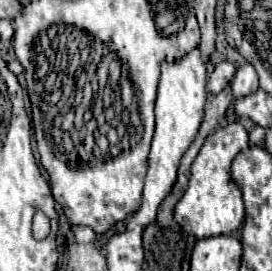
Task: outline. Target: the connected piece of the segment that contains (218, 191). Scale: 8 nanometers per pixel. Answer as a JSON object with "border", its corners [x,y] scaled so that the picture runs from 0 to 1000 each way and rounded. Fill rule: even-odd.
{"border":[[[838,450],[794,472],[772,509],[757,509],[728,576],[699,620],[699,672],[676,723],[640,760],[640,812],[728,886],[779,878],[809,863],[853,863],[897,812],[897,745],[882,694],[846,664],[846,605],[875,561],[912,546],[912,487],[882,450]]]}

